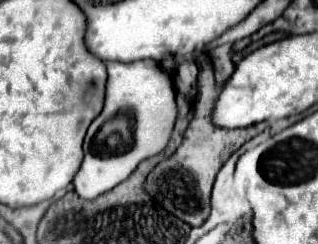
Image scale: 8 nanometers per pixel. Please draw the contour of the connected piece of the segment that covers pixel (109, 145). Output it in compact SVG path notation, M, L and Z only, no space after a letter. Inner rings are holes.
M150 59L132 63L108 61L104 109L88 127L84 161L74 177L74 191L84 199L96 199L128 179L140 161L166 149L176 113L176 89L170 73L164 73L160 63Z

